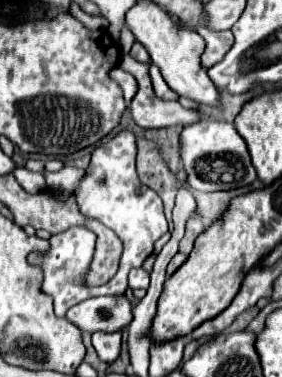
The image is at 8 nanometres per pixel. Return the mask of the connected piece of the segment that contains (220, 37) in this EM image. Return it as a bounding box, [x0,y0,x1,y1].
[196,27,234,67]

